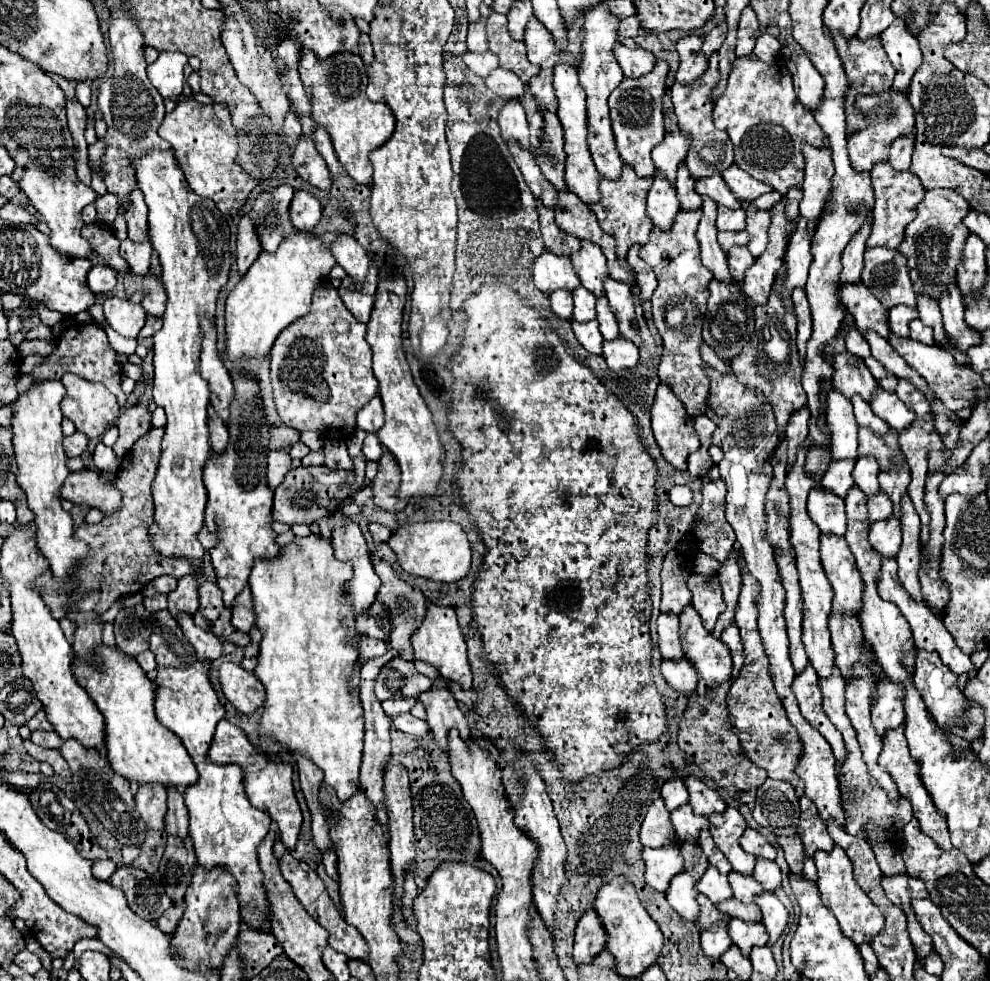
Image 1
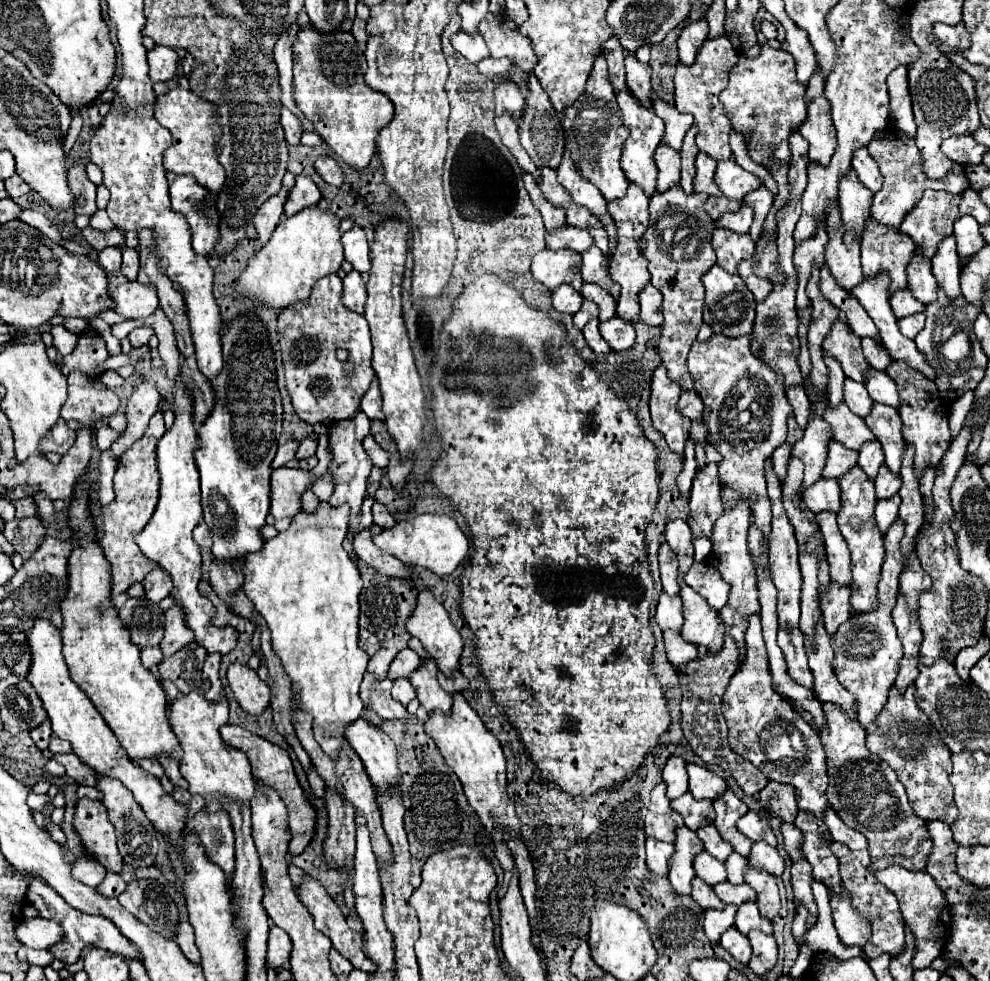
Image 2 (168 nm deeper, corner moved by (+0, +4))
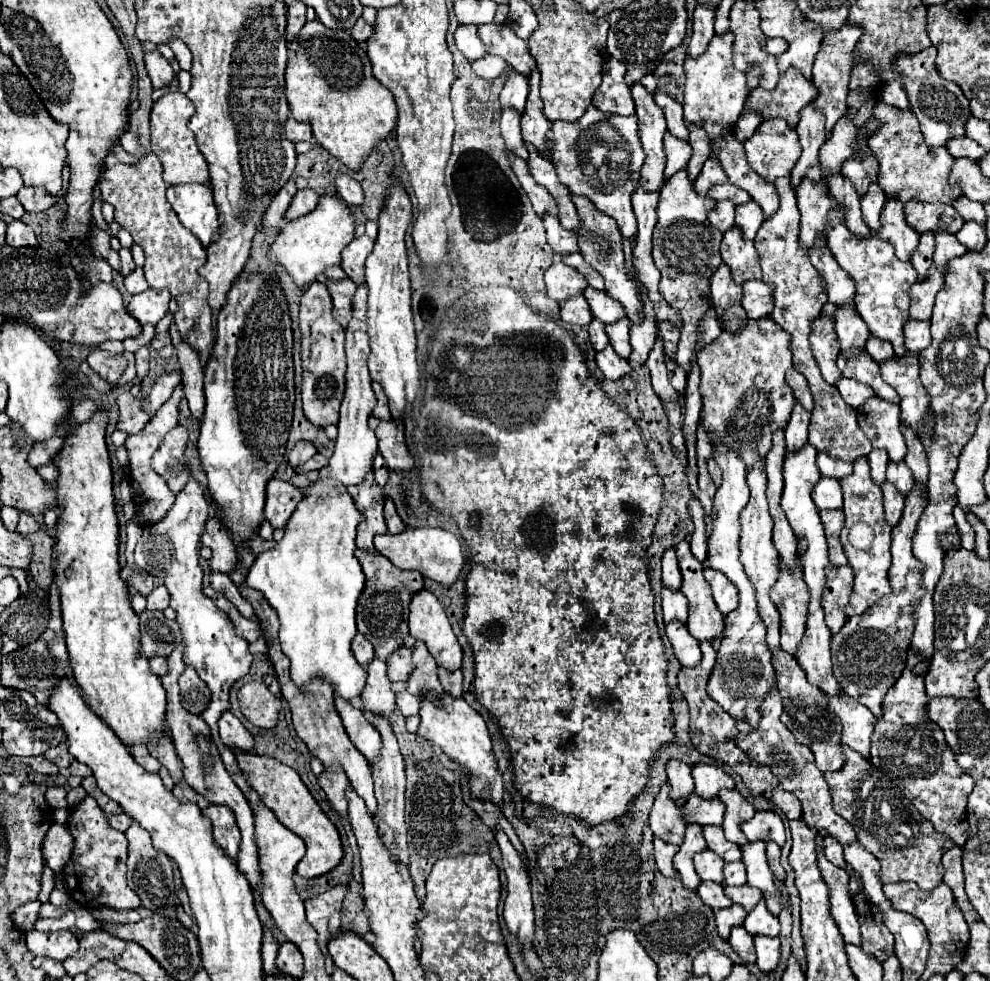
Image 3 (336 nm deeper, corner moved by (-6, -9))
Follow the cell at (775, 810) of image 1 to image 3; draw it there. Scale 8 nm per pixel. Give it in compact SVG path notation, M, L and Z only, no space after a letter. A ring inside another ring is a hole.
M777 787L777 789L773 789L771 801L787 815L787 819L799 819L799 817L801 817L801 805L799 805L799 799L797 799L793 793L787 793L785 789Z

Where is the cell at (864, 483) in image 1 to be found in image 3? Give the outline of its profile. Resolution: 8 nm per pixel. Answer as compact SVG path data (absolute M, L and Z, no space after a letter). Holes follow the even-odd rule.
M873 449L869 455L869 465L871 465L871 477L877 485L883 485L885 483L885 469L887 469L887 463L889 463L889 457L887 457L887 451L883 449Z

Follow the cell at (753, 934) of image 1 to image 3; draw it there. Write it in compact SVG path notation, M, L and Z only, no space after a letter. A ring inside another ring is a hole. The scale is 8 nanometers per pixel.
M761 901L747 917L745 917L745 923L743 927L753 935L767 935L767 937L779 937L779 921L777 917L773 917L767 907L765 907L765 901Z

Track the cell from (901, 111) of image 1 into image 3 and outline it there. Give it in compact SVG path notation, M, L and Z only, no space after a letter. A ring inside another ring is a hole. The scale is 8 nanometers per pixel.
M873 181L869 185L867 195L861 199L863 221L867 221L871 231L879 229L879 215L881 215L881 209L885 207L885 203L887 203L887 197L883 197L883 189L879 189L879 185Z

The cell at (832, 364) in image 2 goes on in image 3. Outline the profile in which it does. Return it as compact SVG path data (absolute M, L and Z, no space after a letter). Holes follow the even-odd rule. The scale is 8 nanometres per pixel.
M817 317L815 325L811 325L809 337L815 361L829 383L837 383L841 379L841 371L837 369L837 355L839 355L839 341L835 341L835 321L829 317Z

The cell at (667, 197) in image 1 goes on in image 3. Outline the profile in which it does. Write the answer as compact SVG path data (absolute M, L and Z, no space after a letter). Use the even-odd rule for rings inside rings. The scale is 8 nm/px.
M667 133L667 137L665 137L665 155L667 155L665 179L671 179L677 171L687 167L689 159L691 159L691 147L683 145L683 141L677 141L677 137L671 137Z

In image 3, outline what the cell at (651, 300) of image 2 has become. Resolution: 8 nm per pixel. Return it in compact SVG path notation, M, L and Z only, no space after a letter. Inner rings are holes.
M659 321L659 333L661 333L661 339L663 339L663 347L665 347L667 357L673 359L675 345L679 341L679 329L671 321Z

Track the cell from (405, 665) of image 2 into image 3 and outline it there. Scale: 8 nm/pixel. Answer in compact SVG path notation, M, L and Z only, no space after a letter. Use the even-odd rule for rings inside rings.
M403 647L397 649L395 655L391 655L391 661L387 661L387 677L389 681L407 681L411 671L413 671L413 661L411 661L411 649Z

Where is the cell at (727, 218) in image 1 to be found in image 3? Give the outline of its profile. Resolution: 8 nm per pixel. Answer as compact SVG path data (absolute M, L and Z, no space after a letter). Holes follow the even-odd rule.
M719 201L715 209L709 213L709 221L713 227L717 227L721 233L731 229L735 223L735 205L731 201Z

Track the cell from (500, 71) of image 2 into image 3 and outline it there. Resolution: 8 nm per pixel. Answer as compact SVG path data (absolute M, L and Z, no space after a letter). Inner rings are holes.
M487 55L487 57L479 59L479 61L473 61L471 67L475 69L475 73L477 73L479 77L483 77L483 79L487 79L487 81L497 79L497 77L501 77L501 75L505 75L505 73L509 71L507 61L503 61L503 59L499 59L499 57L491 57L491 55Z

